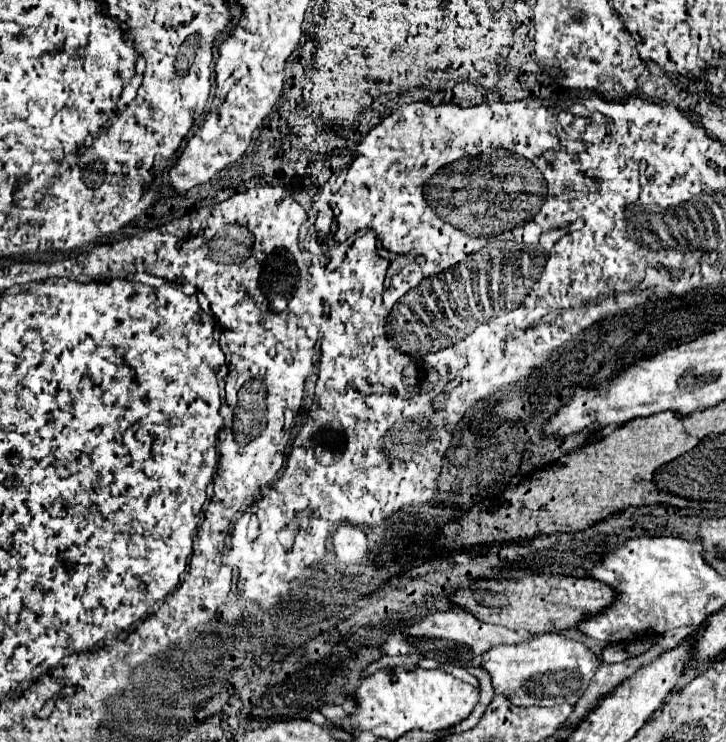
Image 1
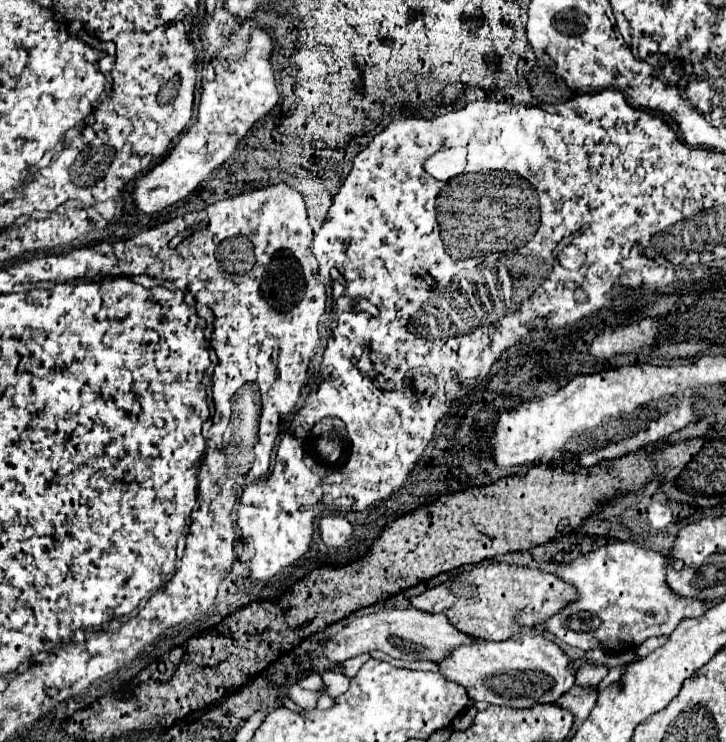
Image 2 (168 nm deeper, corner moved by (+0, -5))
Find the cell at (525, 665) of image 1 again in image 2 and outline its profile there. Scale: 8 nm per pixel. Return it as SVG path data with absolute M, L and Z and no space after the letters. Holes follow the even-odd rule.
M518 632L504 642L474 640L470 644L462 644L460 648L454 648L452 652L448 652L442 658L442 662L438 662L438 670L446 680L464 686L468 698L474 702L484 700L488 704L504 704L510 708L532 708L536 704L552 704L574 686L574 676L572 672L568 672L568 660L570 658L554 642L546 640L544 636Z

